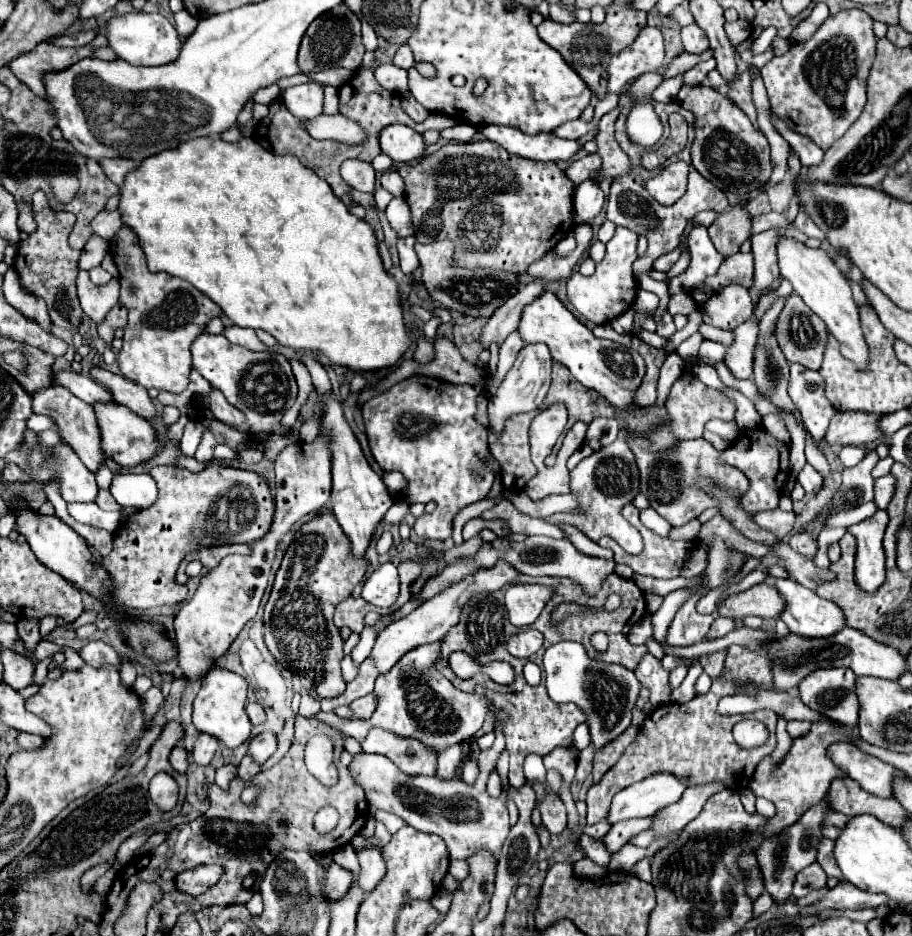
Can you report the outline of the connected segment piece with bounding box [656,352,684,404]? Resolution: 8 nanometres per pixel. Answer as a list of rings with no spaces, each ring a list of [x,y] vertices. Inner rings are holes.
[[[672,352],[668,354],[662,370],[660,370],[660,380],[658,380],[658,402],[656,404],[664,404],[666,402],[666,396],[672,388],[672,384],[676,382],[676,378],[684,372],[684,360]]]

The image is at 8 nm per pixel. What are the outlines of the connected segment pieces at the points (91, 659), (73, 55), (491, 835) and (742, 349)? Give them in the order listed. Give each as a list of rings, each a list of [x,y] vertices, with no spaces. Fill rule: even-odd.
[[[102,640],[88,642],[88,644],[82,648],[80,656],[84,658],[86,664],[90,664],[90,666],[94,666],[94,668],[102,668],[102,666],[106,666],[106,664],[110,664],[110,666],[114,666],[114,668],[120,668],[120,664],[122,664],[122,660],[120,660],[120,656],[114,652],[114,648],[108,646],[108,644],[104,644]]]
[[[100,32],[90,46],[84,48],[60,48],[48,42],[42,42],[34,52],[22,54],[16,60],[10,62],[10,70],[22,80],[32,92],[40,98],[46,98],[44,88],[44,74],[48,72],[62,72],[64,68],[70,68],[82,58],[92,58],[94,48],[102,48],[108,44],[104,32]]]
[[[500,712],[498,717],[499,727],[494,730],[496,735],[494,744],[490,750],[480,752],[480,760],[478,760],[480,774],[474,784],[466,784],[462,780],[444,782],[434,776],[406,776],[386,756],[378,756],[378,754],[356,754],[350,766],[352,778],[356,780],[356,784],[364,788],[370,806],[400,816],[402,820],[406,820],[408,826],[416,828],[418,832],[428,832],[444,838],[450,858],[466,860],[480,850],[498,854],[510,832],[508,808],[504,800],[492,798],[486,792],[488,776],[494,772],[498,758],[505,750],[502,725],[508,720],[508,715]]]
[[[752,314],[744,324],[732,330],[734,332],[734,342],[726,348],[724,364],[728,366],[730,374],[736,380],[746,380],[752,376],[750,360],[754,356],[754,344],[758,336],[758,318]]]

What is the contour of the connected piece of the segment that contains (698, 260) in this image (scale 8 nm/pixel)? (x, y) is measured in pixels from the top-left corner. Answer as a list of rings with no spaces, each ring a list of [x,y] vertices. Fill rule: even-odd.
[[[694,226],[690,234],[690,254],[692,262],[682,276],[676,276],[670,282],[670,296],[678,292],[688,292],[690,286],[704,282],[708,276],[716,274],[722,262],[726,260],[712,244],[704,226]]]

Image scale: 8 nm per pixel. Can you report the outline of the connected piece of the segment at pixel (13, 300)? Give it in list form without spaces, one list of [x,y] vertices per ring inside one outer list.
[[[10,268],[6,274],[4,274],[4,298],[16,308],[20,310],[24,316],[36,320],[40,326],[52,330],[52,320],[48,316],[48,310],[46,310],[46,302],[40,298],[40,296],[32,296],[30,292],[26,292],[22,286],[20,286],[20,278],[18,278],[18,272],[14,268]]]

